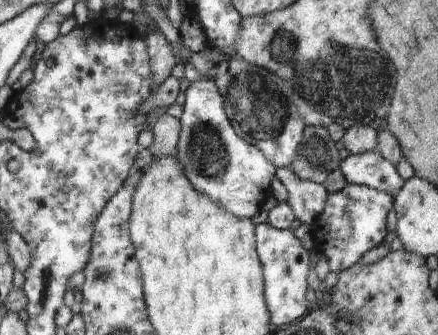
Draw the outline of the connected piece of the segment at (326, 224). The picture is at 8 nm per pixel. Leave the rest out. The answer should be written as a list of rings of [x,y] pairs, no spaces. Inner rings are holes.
[[[347,183],[339,192],[327,195],[321,216],[317,216],[312,227],[312,238],[316,249],[328,260],[331,270],[343,272],[361,260],[361,256],[379,246],[388,230],[385,218],[393,206],[390,194],[370,186]]]

